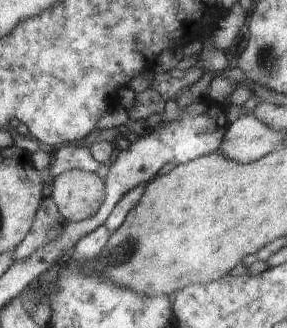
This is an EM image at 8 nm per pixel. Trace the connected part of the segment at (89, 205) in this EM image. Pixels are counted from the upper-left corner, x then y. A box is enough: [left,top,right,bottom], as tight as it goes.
[52,170,105,222]

